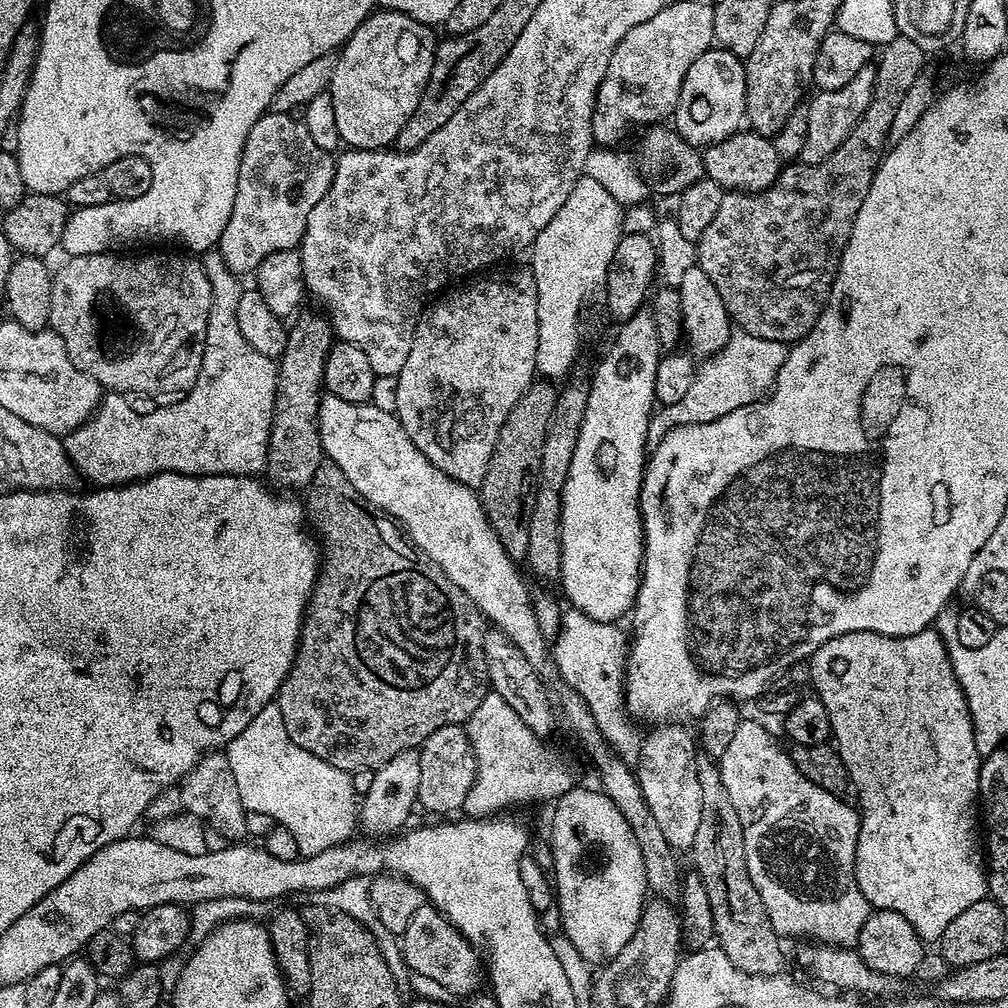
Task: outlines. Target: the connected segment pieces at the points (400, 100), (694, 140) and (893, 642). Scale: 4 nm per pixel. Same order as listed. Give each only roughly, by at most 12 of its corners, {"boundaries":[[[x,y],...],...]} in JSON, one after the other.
{"boundaries":[[[376,10],[339,49],[335,135],[384,150],[418,110],[438,36]],[[713,46],[686,70],[674,131],[697,146],[741,131],[744,60]],[[935,627],[807,661],[856,881],[925,942],[988,896],[982,757]]]}

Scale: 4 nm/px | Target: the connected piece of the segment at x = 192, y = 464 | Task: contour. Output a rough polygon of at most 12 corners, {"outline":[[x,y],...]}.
{"outline":[[203,253],[198,378],[135,412],[108,394],[63,437],[77,473],[256,476],[278,364],[238,330],[241,277]]}

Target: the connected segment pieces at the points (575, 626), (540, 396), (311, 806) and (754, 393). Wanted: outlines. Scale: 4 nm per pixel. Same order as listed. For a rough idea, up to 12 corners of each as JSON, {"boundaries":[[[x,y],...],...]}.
{"boundaries":[[[561,613],[552,661],[608,744],[641,735],[624,700],[628,636]],[[540,378],[502,422],[484,513],[508,557],[527,554],[555,383]],[[267,704],[226,745],[245,812],[301,857],[353,839],[352,773],[302,750]],[[733,331],[657,407],[655,442],[767,397],[789,345]]]}

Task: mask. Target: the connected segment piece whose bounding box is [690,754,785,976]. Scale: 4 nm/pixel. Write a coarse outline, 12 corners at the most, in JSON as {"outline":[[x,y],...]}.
{"outline":[[697,755],[690,855],[715,943],[746,974],[781,975],[782,940],[746,870],[720,765]]}

